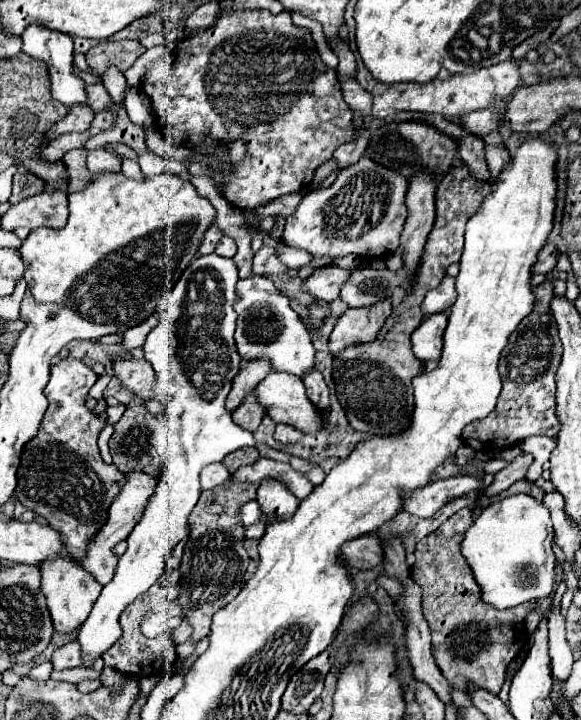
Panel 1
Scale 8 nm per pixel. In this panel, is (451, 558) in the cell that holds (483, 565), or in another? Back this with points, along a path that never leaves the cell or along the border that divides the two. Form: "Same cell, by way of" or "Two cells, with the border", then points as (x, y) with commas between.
Two cells, with the border (466, 534), (461, 544), (461, 552), (466, 558), (467, 564), (473, 569), (475, 580), (478, 582), (479, 588), (482, 589), (482, 593)

